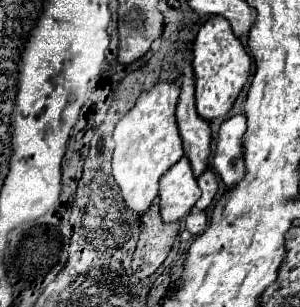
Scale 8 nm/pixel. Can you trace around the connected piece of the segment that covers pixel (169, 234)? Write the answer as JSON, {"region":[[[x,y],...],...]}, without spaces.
{"region":[[[155,198],[149,210],[141,216],[141,222],[143,230],[131,262],[131,270],[139,280],[151,276],[163,264],[179,232],[179,222],[165,224],[161,220],[159,198]]]}

